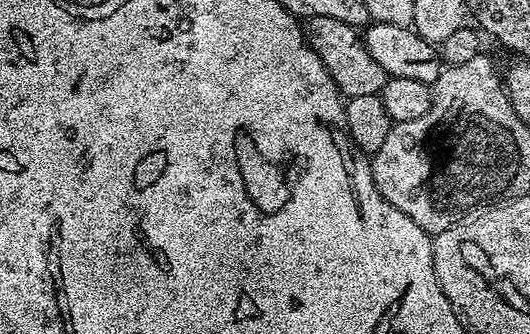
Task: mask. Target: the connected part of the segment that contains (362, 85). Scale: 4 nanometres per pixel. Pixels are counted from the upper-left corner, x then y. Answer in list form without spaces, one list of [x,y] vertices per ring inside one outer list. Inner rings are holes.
[[[317,16],[305,22],[307,42],[321,56],[321,64],[329,72],[333,84],[337,84],[344,99],[353,96],[382,95],[389,75],[373,56],[369,56],[369,48],[364,44],[360,31],[356,27],[345,24],[345,20],[333,20],[333,16]]]

